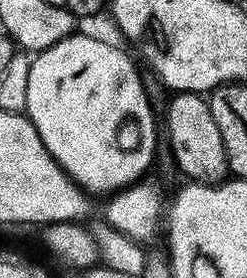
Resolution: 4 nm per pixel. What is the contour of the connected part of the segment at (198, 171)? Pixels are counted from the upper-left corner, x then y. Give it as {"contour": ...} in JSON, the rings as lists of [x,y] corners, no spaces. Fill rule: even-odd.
{"contour":[[[180,91],[169,96],[171,99],[166,103],[166,135],[164,131],[164,139],[170,142],[170,155],[174,158],[174,163],[183,171],[187,176],[185,177],[191,183],[209,183],[211,185],[216,183],[227,182],[228,176],[230,175],[230,166],[228,165],[228,153],[224,149],[224,141],[220,138],[220,129],[216,125],[216,121],[212,118],[212,109],[210,108],[209,102],[199,92],[196,91]]]}

